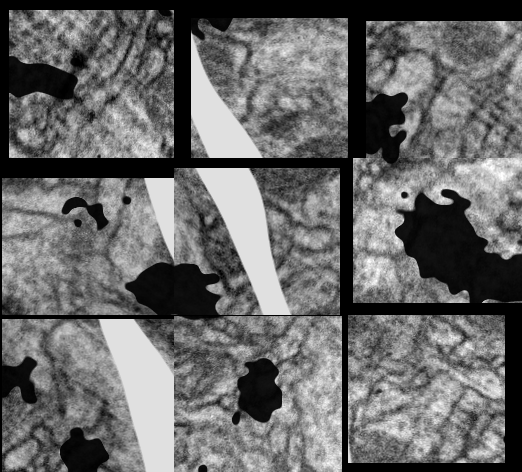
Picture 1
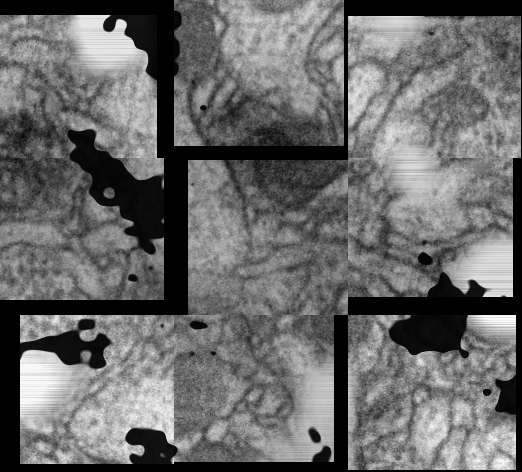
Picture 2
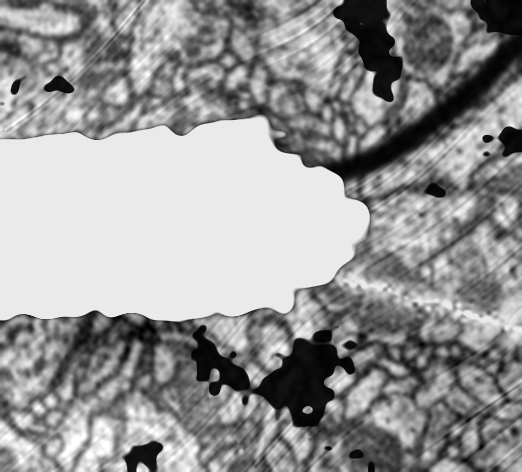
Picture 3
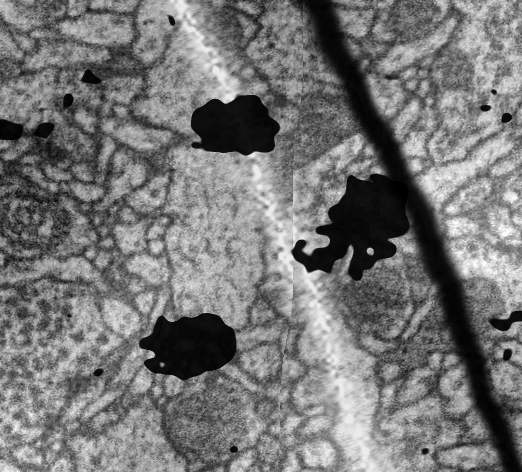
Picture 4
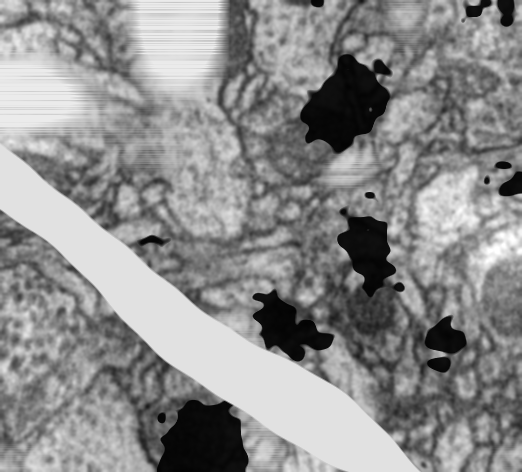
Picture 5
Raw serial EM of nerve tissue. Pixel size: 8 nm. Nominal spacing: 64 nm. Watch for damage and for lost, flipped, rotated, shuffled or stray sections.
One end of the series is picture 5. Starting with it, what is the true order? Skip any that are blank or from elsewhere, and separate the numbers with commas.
5, 2, 4, 1, 3

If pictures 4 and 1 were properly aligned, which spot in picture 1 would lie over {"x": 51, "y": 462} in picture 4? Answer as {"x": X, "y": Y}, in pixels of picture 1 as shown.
{"x": 51, "y": 146}

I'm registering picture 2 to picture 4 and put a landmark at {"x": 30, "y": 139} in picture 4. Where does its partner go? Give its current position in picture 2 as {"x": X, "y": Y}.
{"x": 5, "y": 132}

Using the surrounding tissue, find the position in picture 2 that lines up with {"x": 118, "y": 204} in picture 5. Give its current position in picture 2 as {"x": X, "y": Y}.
{"x": 86, "y": 210}

